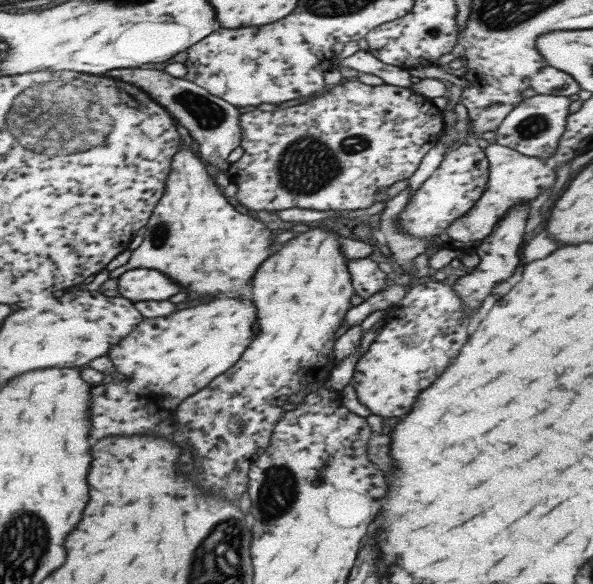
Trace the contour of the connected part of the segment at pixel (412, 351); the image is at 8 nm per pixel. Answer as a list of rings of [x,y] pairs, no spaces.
[[[430,280],[426,284],[414,286],[408,290],[408,294],[394,306],[388,308],[388,314],[384,318],[384,326],[376,334],[376,338],[370,342],[368,350],[360,356],[354,368],[354,378],[352,378],[352,388],[356,390],[356,398],[362,406],[370,410],[370,414],[380,416],[380,418],[390,418],[390,416],[402,416],[408,412],[412,406],[414,398],[418,396],[420,390],[424,390],[448,364],[448,360],[458,352],[458,348],[464,344],[468,336],[468,324],[476,316],[478,308],[472,312],[464,312],[464,302],[456,294],[454,286],[448,286],[444,282]]]

